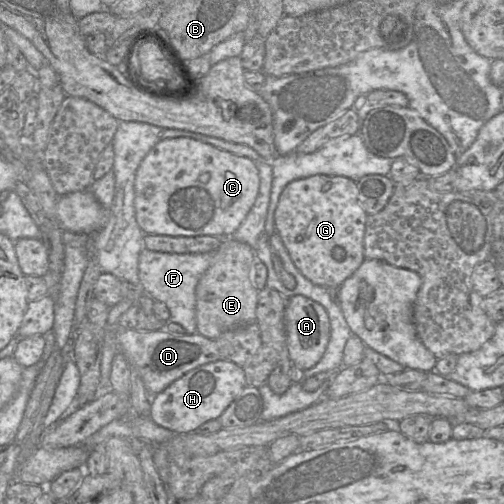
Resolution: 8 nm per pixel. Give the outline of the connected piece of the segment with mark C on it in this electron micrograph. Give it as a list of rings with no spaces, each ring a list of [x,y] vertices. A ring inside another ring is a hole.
[[[189,137],[158,142],[137,168],[136,221],[144,234],[229,238],[253,206],[259,191],[256,162]]]

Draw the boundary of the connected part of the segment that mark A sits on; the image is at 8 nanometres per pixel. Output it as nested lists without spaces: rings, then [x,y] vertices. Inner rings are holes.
[[[305,296],[287,299],[285,308],[285,333],[288,356],[297,367],[305,371],[314,367],[324,355],[330,339],[330,320],[325,308]]]

